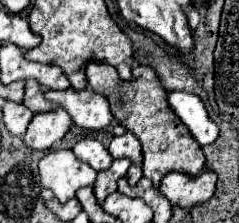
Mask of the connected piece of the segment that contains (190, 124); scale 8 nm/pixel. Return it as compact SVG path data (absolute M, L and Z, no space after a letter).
M169 92L167 102L171 110L177 114L177 118L187 126L187 130L193 134L193 138L201 146L207 146L217 138L219 128L207 116L207 110L199 96L189 92Z

